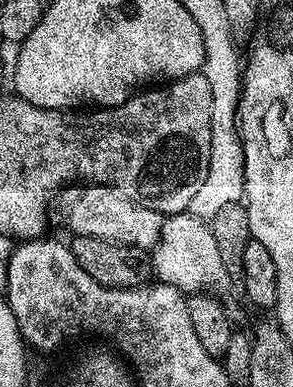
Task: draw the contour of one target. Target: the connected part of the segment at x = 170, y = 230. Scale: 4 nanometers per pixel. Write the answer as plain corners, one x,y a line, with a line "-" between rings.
189,210
163,218
160,242
152,252
152,271
161,282
171,283
183,293
214,289
217,283
227,282
228,279
209,222
191,215

